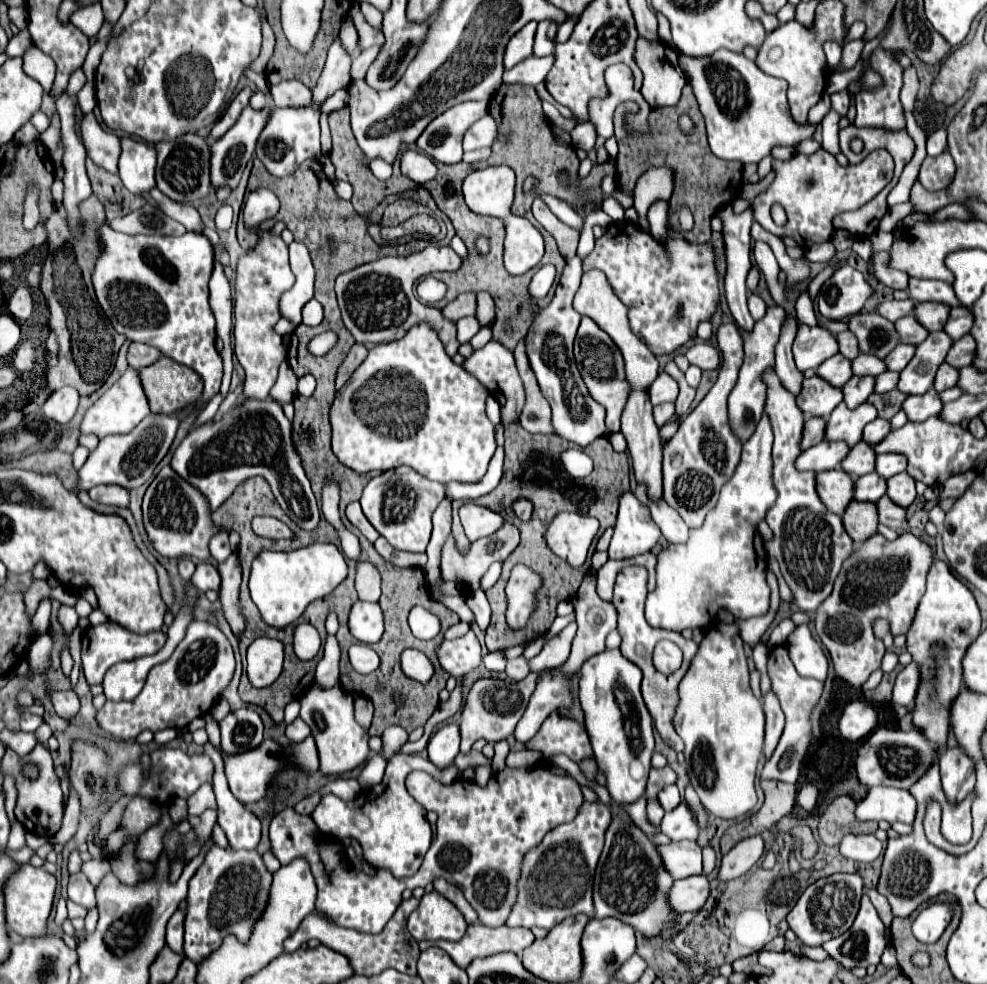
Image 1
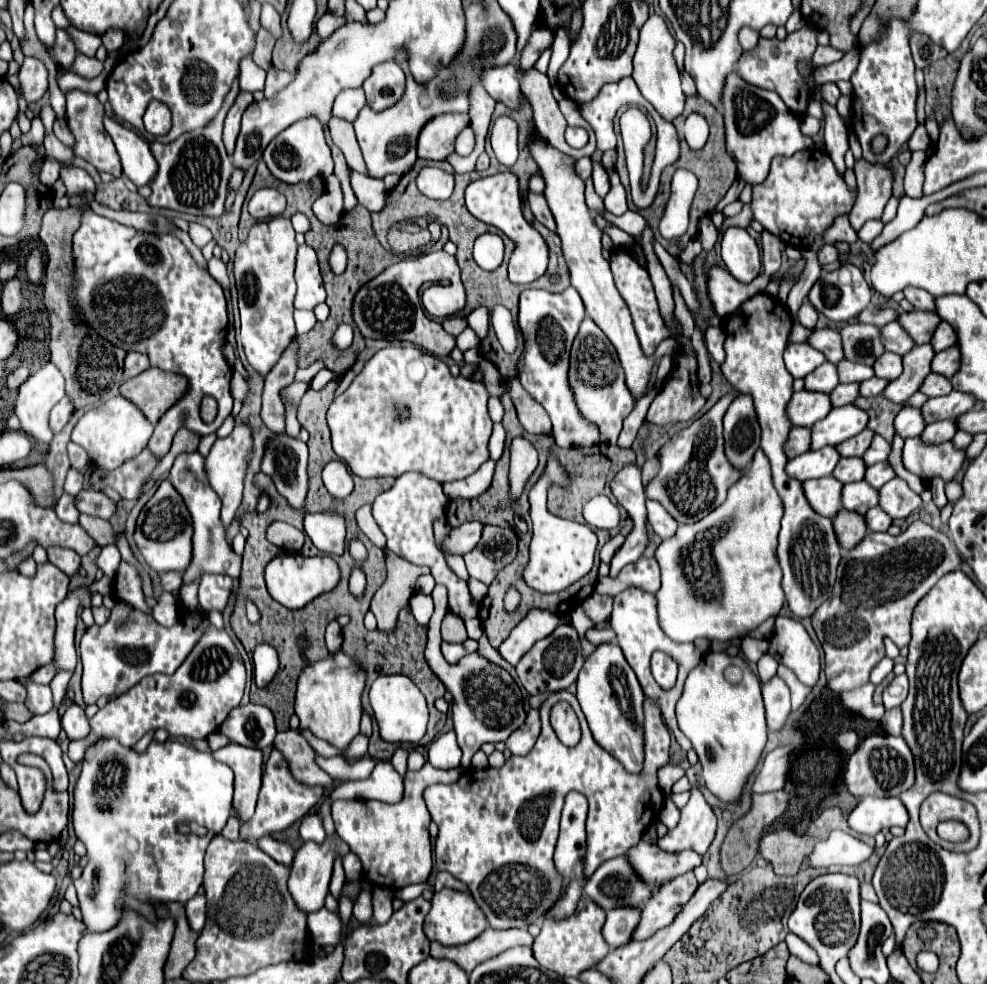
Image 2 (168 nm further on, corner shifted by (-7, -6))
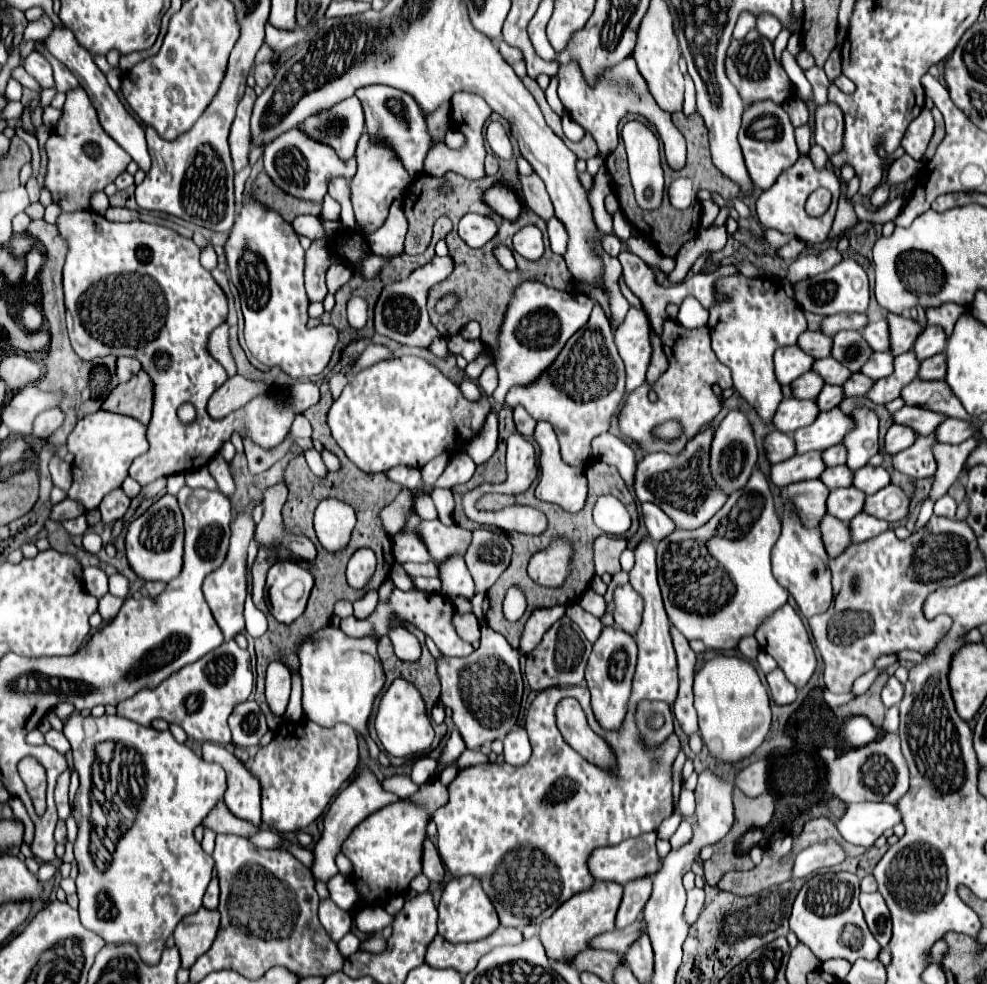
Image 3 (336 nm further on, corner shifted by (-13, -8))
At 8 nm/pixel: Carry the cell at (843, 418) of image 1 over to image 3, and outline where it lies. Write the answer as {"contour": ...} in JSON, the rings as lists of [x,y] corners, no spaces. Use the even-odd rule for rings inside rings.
{"contour":[[[839,407],[823,411],[817,415],[817,419],[811,425],[799,429],[793,435],[795,449],[797,453],[829,449],[831,445],[841,441],[847,429],[851,429],[851,417],[845,415]]]}

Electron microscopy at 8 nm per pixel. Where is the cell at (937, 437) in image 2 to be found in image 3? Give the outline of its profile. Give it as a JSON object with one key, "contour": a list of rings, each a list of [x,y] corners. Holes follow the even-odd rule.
{"contour":[[[935,435],[929,437],[917,437],[915,443],[893,455],[893,467],[899,473],[905,473],[913,479],[925,479],[925,477],[933,477],[937,471],[937,461],[931,453],[931,445],[935,443]]]}

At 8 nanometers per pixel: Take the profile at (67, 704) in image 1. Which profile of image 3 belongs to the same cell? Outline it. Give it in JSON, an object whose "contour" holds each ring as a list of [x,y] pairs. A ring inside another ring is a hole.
{"contour":[[[73,713],[63,733],[71,743],[73,765],[81,783],[73,811],[79,825],[73,851],[79,863],[77,895],[81,923],[105,943],[135,945],[143,963],[157,965],[167,937],[185,915],[199,911],[203,893],[213,877],[213,859],[195,843],[193,829],[211,811],[211,805],[223,799],[223,789],[227,789],[225,773],[219,765],[203,761],[187,745],[177,743],[169,731],[143,727],[119,715],[103,715],[97,719]],[[101,741],[113,741],[135,749],[143,757],[145,767],[145,789],[135,823],[119,839],[113,861],[105,871],[95,867],[89,853],[91,767],[95,761],[95,745]]]}

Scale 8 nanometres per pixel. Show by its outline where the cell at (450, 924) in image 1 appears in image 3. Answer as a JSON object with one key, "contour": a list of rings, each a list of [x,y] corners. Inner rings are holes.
{"contour":[[[465,875],[451,879],[441,895],[439,903],[439,933],[449,943],[471,943],[489,937],[499,927],[497,911],[481,887],[481,881],[475,875]]]}

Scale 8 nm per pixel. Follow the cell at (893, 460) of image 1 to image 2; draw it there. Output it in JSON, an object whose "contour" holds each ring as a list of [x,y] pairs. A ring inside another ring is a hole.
{"contour":[[[875,463],[871,467],[867,467],[867,473],[865,473],[865,481],[871,483],[873,487],[883,487],[887,481],[891,481],[895,475],[893,467],[889,463]]]}

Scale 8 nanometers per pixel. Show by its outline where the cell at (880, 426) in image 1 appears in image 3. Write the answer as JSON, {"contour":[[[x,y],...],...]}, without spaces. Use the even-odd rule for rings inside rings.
{"contour":[[[833,445],[821,453],[821,459],[825,467],[835,467],[835,465],[845,465],[845,449],[843,445]]]}

